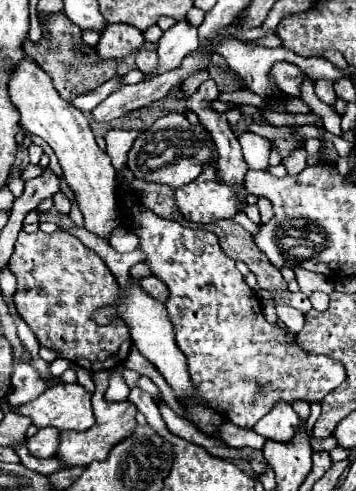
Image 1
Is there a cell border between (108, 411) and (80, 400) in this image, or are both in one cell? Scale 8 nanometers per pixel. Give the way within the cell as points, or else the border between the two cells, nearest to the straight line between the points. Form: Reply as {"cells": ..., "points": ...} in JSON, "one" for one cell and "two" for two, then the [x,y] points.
{"cells":"two","points":[[60,431],[74,430],[82,432],[88,430],[89,428],[92,428],[95,425],[95,418],[92,406],[93,394]]}

